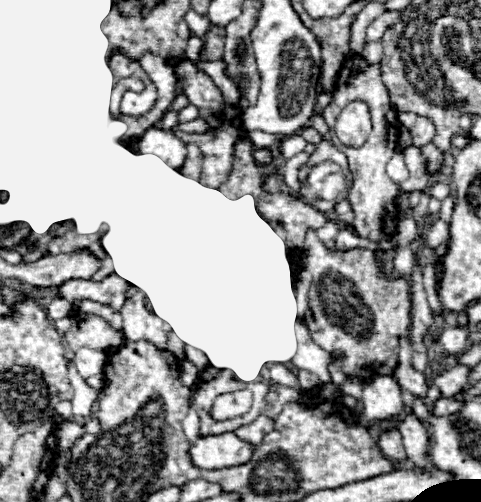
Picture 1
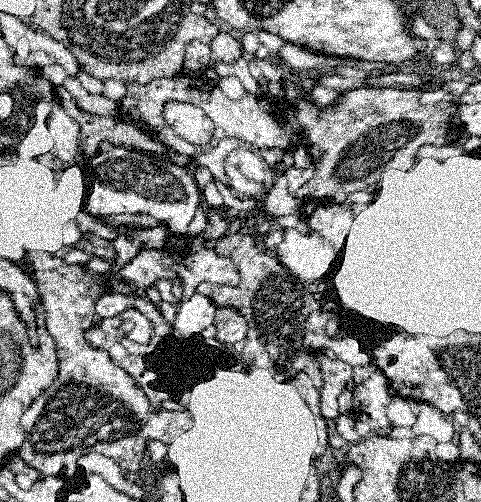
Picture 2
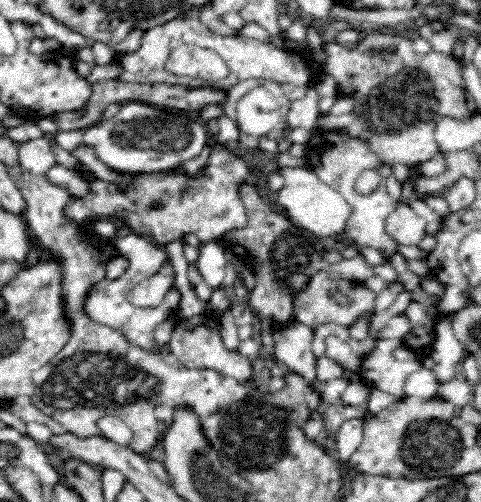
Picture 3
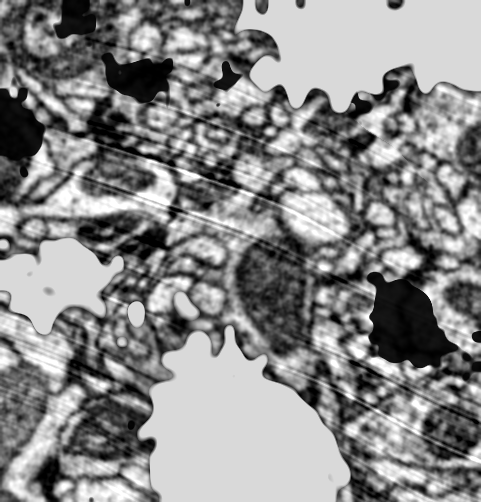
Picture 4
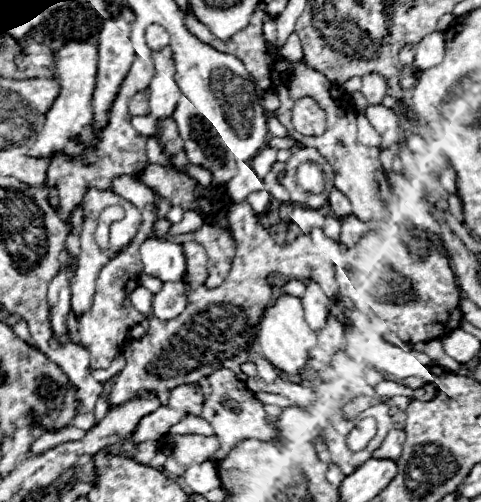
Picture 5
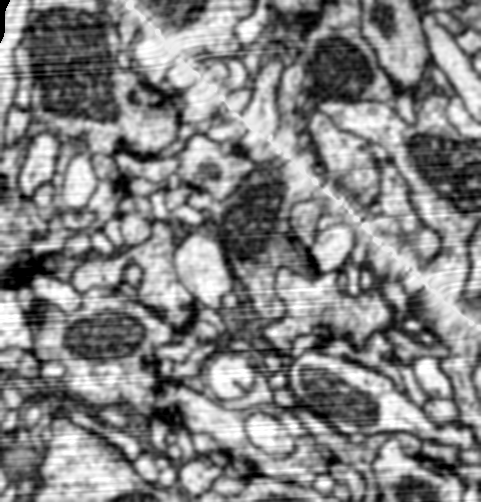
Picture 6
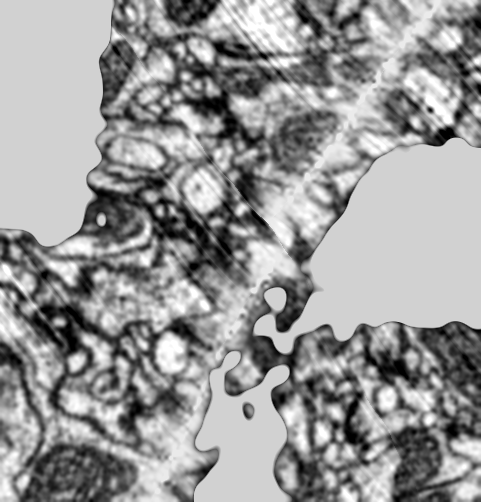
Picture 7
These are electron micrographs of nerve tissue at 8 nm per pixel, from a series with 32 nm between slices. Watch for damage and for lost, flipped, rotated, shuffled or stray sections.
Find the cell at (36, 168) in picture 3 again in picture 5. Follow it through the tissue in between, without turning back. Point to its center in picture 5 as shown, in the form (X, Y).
(154, 34)

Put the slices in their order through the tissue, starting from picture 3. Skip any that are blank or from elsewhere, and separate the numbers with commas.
3, 7, 6, 2, 1, 5, 4

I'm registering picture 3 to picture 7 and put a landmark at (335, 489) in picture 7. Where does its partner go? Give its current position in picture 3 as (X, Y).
(339, 425)

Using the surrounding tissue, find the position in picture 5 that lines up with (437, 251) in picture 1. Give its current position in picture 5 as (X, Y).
(445, 185)

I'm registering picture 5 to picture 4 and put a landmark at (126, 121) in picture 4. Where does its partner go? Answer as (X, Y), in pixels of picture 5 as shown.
(291, 93)

